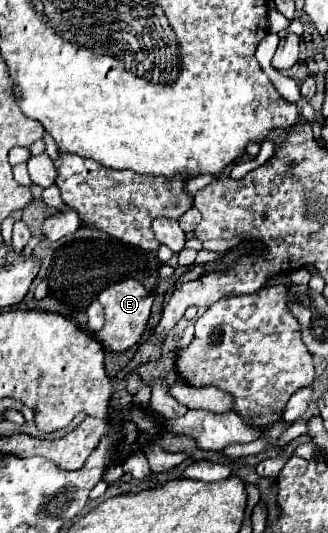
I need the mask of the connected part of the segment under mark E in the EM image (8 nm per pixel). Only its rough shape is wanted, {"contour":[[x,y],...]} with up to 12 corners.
{"contour":[[138,280],[102,290],[94,334],[112,352],[138,344],[154,294]]}

